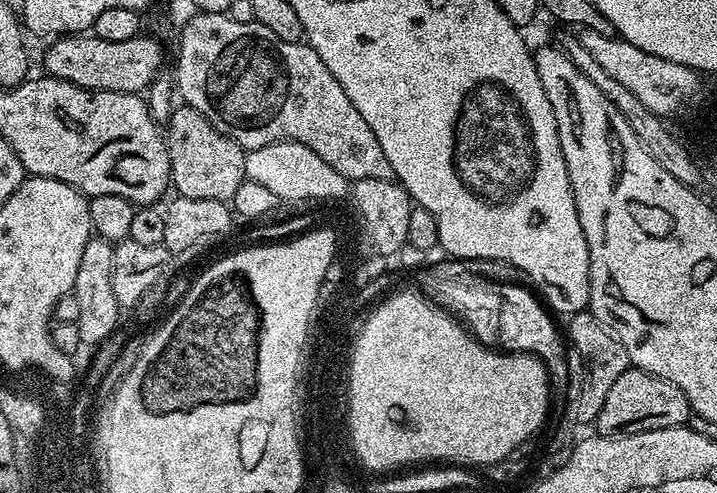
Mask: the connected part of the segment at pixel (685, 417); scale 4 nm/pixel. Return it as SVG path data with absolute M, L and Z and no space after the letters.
M630 366L615 380L614 386L610 386L606 402L602 402L602 410L598 410L594 428L599 435L615 438L650 430L678 428L687 425L689 420L688 399L686 394L682 394L682 390L678 390L676 384Z

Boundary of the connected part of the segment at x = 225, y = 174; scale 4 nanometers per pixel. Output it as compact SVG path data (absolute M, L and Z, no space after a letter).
M187 106L173 107L172 115L166 121L166 139L170 160L170 184L176 196L214 198L225 202L234 198L234 190L238 190L238 186L242 186L246 179L246 152L238 141L219 132L205 116L198 114L198 110Z

